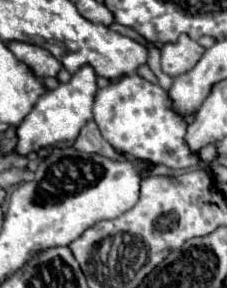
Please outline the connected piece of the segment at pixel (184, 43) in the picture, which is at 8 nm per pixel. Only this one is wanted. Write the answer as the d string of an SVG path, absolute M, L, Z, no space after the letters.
M181 36L175 44L165 44L161 48L161 68L169 76L179 76L183 72L189 72L201 58L205 50L191 40L189 36Z

